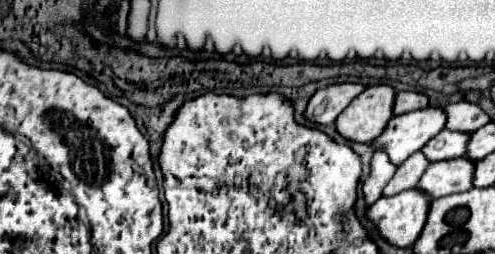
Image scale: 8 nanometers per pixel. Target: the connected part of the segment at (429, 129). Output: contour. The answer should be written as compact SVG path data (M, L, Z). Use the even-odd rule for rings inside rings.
M441 107L403 113L391 119L383 135L379 135L373 145L387 149L391 163L401 165L409 155L413 155L429 139L433 139L445 127L445 123L447 115Z

